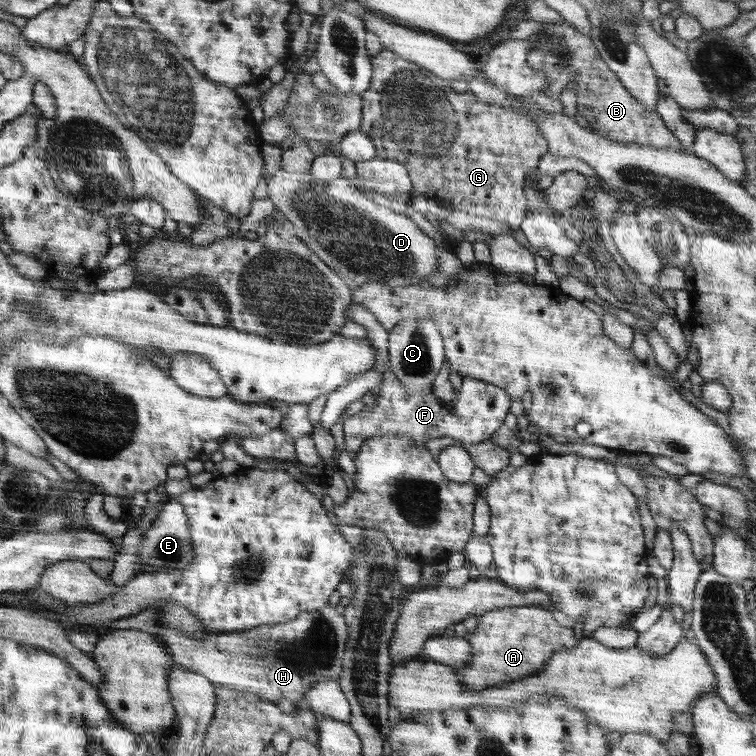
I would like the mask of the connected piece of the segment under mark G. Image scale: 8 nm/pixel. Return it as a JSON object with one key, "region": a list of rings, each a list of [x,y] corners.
{"region":[[[387,48],[374,55],[373,83],[361,96],[364,116],[360,131],[372,140],[376,157],[394,159],[406,167],[414,184],[413,193],[422,194],[455,212],[462,210],[472,216],[504,222],[510,226],[512,234],[521,227],[526,214],[522,188],[526,174],[549,152],[549,144],[530,114],[482,103],[469,91],[456,94],[448,88],[448,81]]]}

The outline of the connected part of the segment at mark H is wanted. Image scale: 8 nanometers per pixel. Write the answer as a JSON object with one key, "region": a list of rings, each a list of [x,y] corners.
{"region":[[[326,606],[321,610],[303,613],[294,618],[294,621],[282,625],[260,625],[256,629],[234,632],[210,632],[201,638],[186,636],[169,626],[157,623],[152,632],[165,642],[174,662],[204,675],[213,685],[226,685],[230,689],[248,691],[268,702],[288,698],[298,709],[302,707],[303,694],[311,690],[314,682],[339,680],[349,637],[349,626],[342,616],[334,606]]]}

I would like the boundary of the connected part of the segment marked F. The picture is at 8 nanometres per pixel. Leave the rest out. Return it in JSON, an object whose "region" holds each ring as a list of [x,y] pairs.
{"region":[[[353,303],[353,306],[349,306],[346,310],[346,318],[356,324],[362,324],[368,331],[363,341],[368,342],[377,352],[377,356],[375,356],[377,362],[373,368],[383,376],[381,386],[374,388],[380,394],[378,404],[372,409],[365,405],[360,413],[352,415],[344,421],[344,448],[351,458],[364,445],[364,442],[372,437],[387,434],[406,435],[414,439],[418,446],[426,446],[434,438],[451,436],[454,440],[469,445],[490,439],[490,436],[502,426],[502,420],[510,408],[510,400],[508,400],[504,387],[482,379],[464,377],[462,387],[457,390],[457,397],[452,405],[431,392],[408,394],[397,375],[393,373],[392,363],[389,361],[389,331],[381,325],[381,322],[378,322],[373,311]]]}

